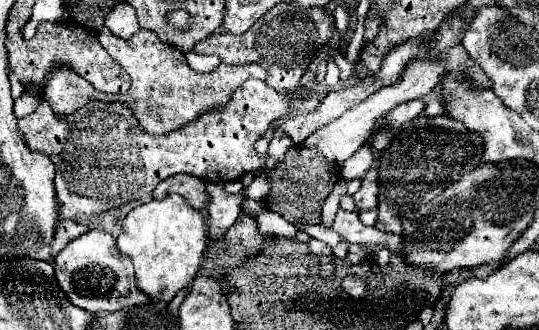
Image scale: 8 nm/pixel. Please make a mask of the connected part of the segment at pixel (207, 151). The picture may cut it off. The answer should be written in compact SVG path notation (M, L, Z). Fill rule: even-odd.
M247 80L233 92L233 96L225 106L211 108L205 114L201 114L197 120L169 132L167 144L159 142L153 136L147 136L139 126L139 122L135 120L133 112L127 108L127 104L101 102L101 100L93 100L83 108L79 108L77 112L61 118L53 114L47 102L43 102L33 114L19 120L19 130L27 140L27 146L31 150L45 152L57 168L55 186L57 186L57 202L61 206L59 208L61 218L87 222L91 220L91 216L97 216L99 212L107 212L109 208L117 208L129 202L147 202L159 182L179 172L223 184L229 180L239 180L241 174L247 170L255 172L263 168L265 160L261 160L255 154L255 142L267 132L267 126L275 118L279 118L281 114L287 114L293 100L297 98L307 98L307 90L297 92L297 96L291 96L291 94L281 96L261 80Z

